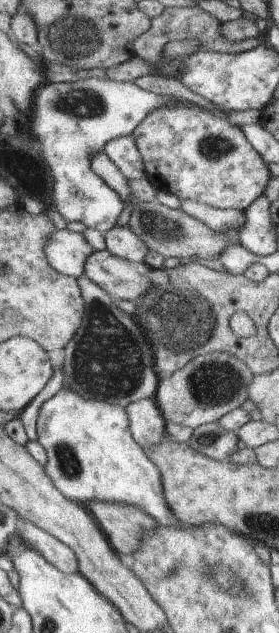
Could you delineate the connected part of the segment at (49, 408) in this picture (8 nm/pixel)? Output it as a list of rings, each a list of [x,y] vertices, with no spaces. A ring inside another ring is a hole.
[[[64,387],[63,391],[43,405],[38,420],[38,439],[44,444],[48,454],[47,464],[44,465],[46,472],[69,500],[85,507],[95,501],[133,505],[148,512],[164,527],[189,528],[172,511],[164,491],[161,470],[135,440],[126,408],[106,400],[83,398],[80,394]]]

